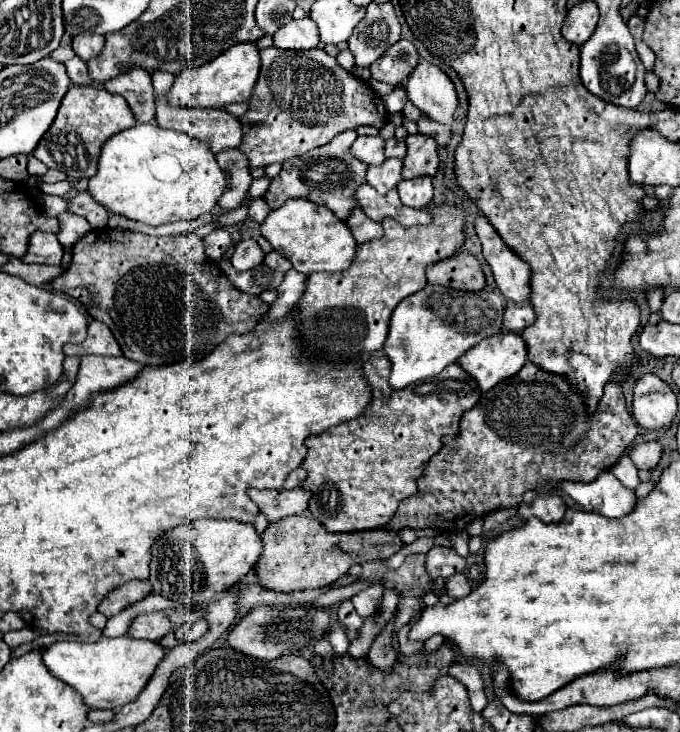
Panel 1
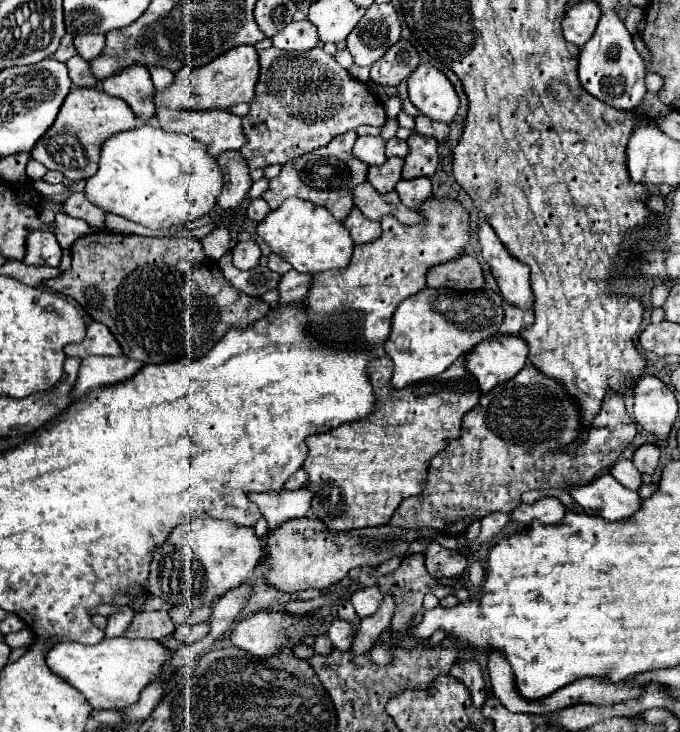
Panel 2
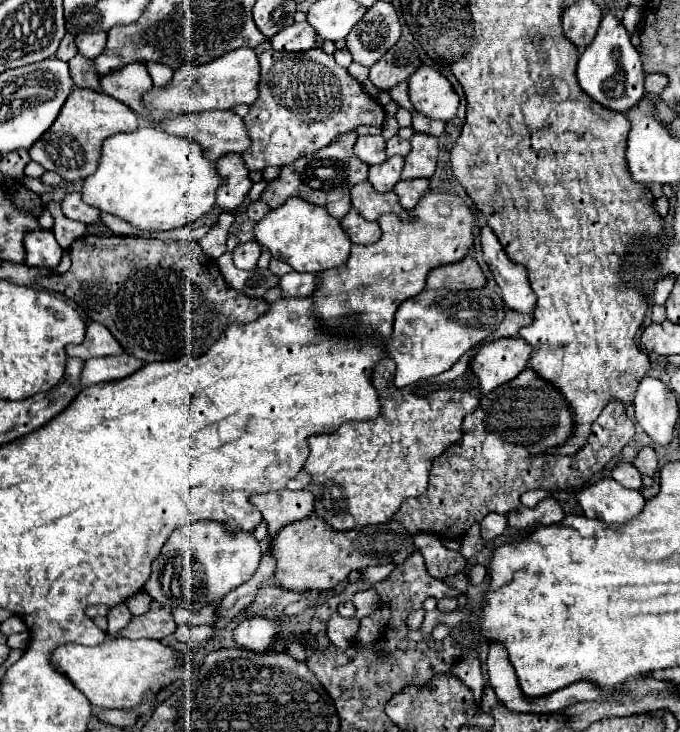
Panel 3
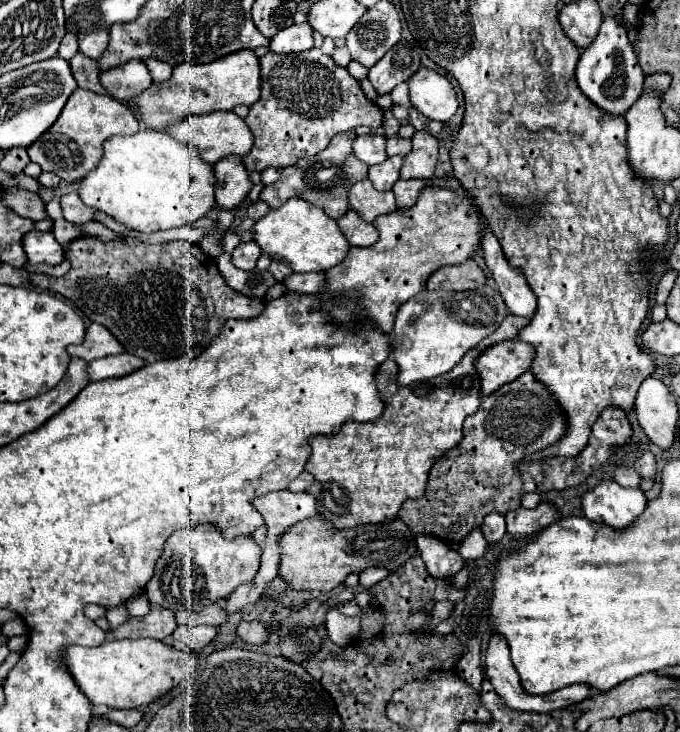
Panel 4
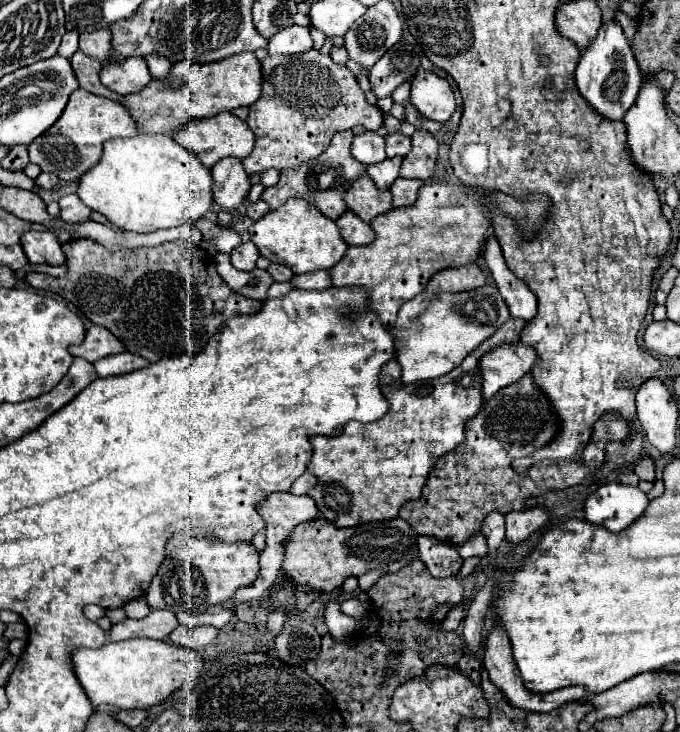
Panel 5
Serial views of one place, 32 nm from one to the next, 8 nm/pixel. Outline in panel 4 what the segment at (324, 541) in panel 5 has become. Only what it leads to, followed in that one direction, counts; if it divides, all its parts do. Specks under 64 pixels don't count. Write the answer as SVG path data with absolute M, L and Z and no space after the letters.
M314 516L294 524L280 540L280 576L294 590L330 592L346 580L348 574L360 574L366 568L386 568L390 572L404 566L416 552L416 534L398 518L380 524L366 524L348 530L336 530L326 518Z

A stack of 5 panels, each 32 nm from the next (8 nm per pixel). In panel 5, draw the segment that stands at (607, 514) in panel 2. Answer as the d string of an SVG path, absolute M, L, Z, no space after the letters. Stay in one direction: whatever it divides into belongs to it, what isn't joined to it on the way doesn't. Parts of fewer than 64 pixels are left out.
M606 482L586 498L584 512L588 522L610 532L622 532L638 516L642 516L648 502L648 496L640 488L620 482Z

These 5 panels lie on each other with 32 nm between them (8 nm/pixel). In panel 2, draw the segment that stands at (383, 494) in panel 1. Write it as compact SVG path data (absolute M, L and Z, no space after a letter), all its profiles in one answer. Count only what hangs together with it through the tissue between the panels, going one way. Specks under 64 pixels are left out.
M388 356L374 358L368 366L378 408L374 416L306 438L310 452L302 468L310 476L306 488L314 494L312 512L330 530L388 524L404 498L422 492L430 460L446 448L448 440L460 436L462 416L480 400L478 382L466 370L464 358L456 360L442 376L402 390L390 382L392 370L394 362Z

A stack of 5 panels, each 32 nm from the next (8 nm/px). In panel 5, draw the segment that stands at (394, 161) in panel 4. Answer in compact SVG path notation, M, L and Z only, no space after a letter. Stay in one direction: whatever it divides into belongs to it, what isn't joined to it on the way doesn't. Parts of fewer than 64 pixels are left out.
M394 156L394 158L386 158L386 160L378 162L378 164L368 166L366 172L370 174L370 178L374 180L374 184L376 184L380 190L388 190L390 184L398 178L400 164L402 164L402 158L400 158L400 156Z

